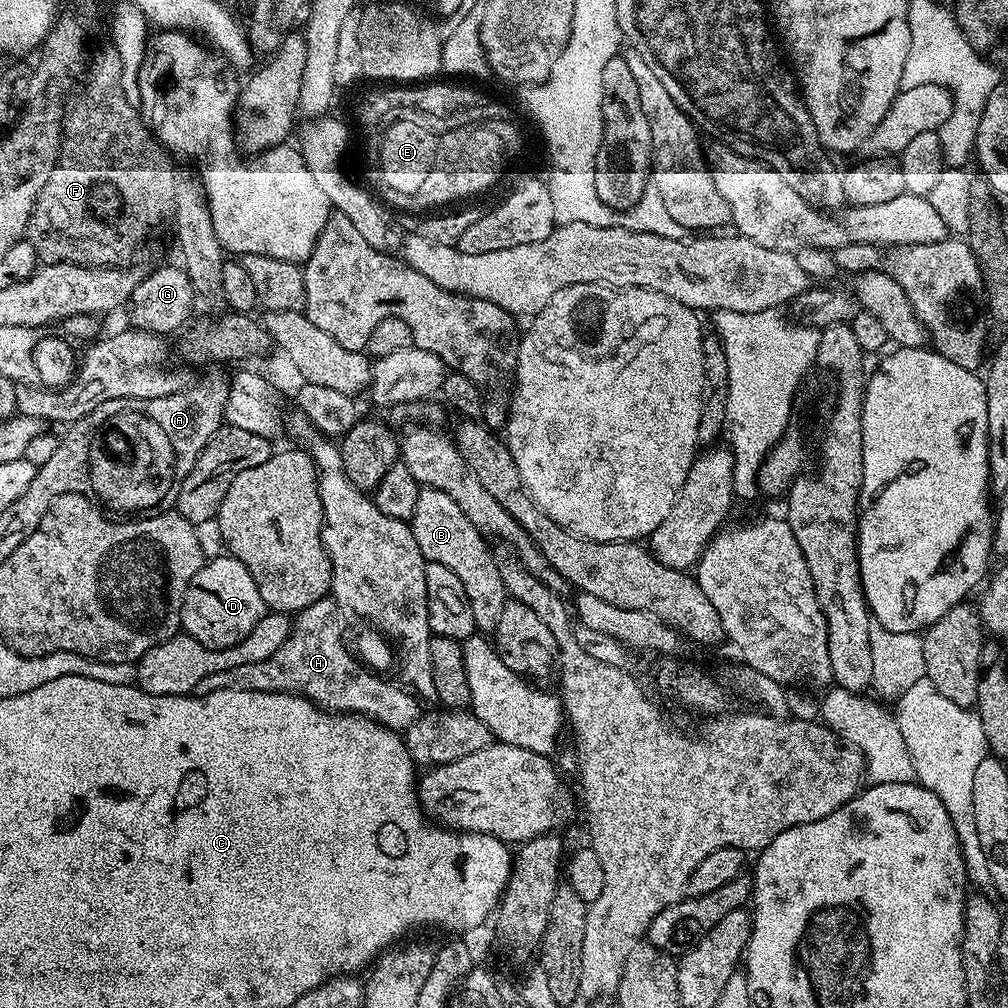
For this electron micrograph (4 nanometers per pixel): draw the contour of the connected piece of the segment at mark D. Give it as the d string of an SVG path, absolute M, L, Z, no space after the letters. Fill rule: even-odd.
M221 554L213 556L194 574L184 595L180 611L180 627L207 648L229 648L242 642L266 615L262 594L250 578L250 570L234 557Z

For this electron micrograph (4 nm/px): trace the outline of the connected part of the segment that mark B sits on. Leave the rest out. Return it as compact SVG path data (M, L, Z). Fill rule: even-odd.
M427 486L420 489L410 527L414 542L418 542L418 550L422 550L427 563L441 564L454 570L454 575L462 581L466 590L466 598L470 598L470 610L474 610L477 629L484 634L491 633L504 609L506 593L502 574L496 565L497 557L492 556L488 549L489 541L484 533L478 531L474 522L462 514L462 510L458 510L458 502L454 502L454 498L442 494L442 490Z

